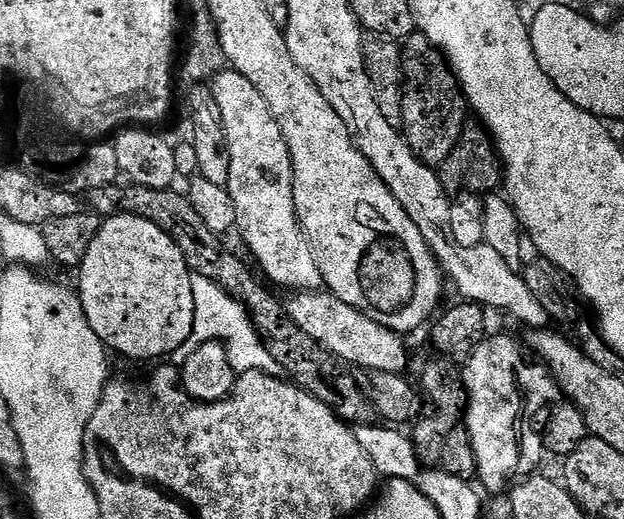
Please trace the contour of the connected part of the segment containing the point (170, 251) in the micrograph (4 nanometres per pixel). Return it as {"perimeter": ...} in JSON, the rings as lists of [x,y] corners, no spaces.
{"perimeter":[[[123,214],[107,217],[101,223],[94,242],[90,242],[90,250],[86,250],[86,258],[80,264],[78,275],[80,275],[78,295],[84,317],[86,322],[90,322],[90,330],[94,330],[94,334],[98,334],[98,338],[104,343],[105,349],[111,350],[113,353],[116,351],[120,356],[129,356],[132,360],[156,360],[159,356],[168,356],[171,352],[176,352],[180,347],[185,347],[188,344],[192,333],[192,311],[194,310],[194,302],[192,301],[193,273],[188,271],[188,263],[182,250],[178,250],[176,243],[165,232],[158,230],[158,226],[154,226],[154,222],[146,222],[146,218]]]}

